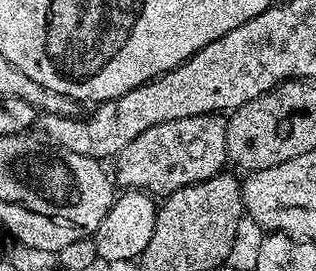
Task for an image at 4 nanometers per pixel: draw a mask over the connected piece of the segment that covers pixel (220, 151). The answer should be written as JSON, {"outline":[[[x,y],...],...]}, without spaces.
{"outline":[[[206,114],[204,116],[192,116],[191,118],[179,118],[171,122],[159,122],[159,126],[151,126],[147,130],[143,130],[143,134],[139,134],[139,138],[130,142],[116,157],[116,183],[125,190],[140,190],[150,193],[154,197],[164,198],[170,192],[209,180],[222,171],[227,164],[225,121],[226,117],[224,115]]]}

